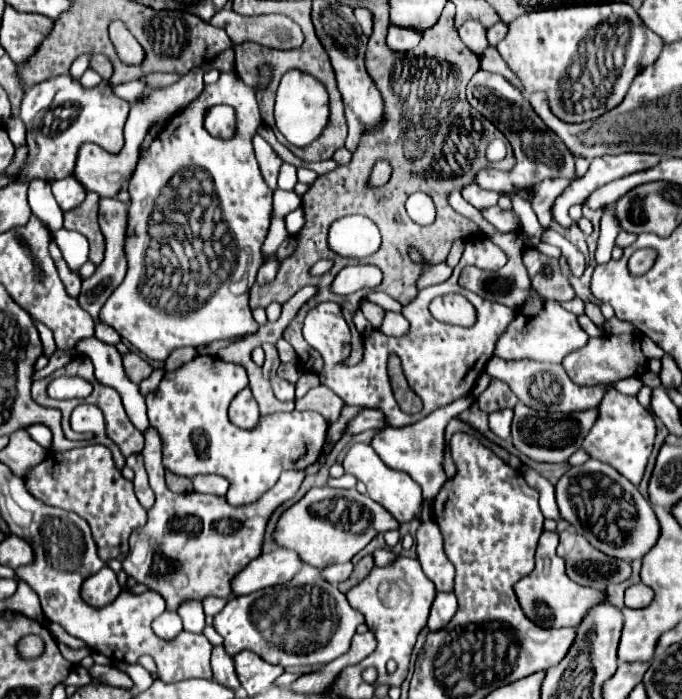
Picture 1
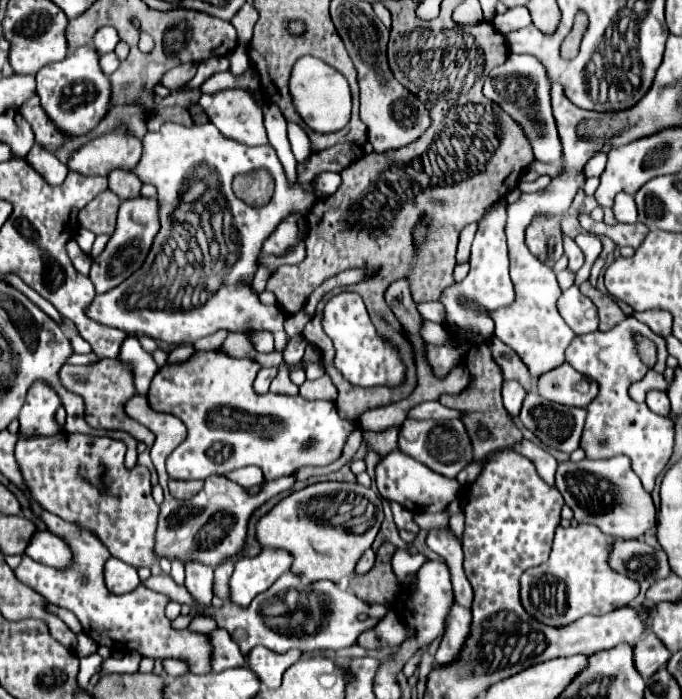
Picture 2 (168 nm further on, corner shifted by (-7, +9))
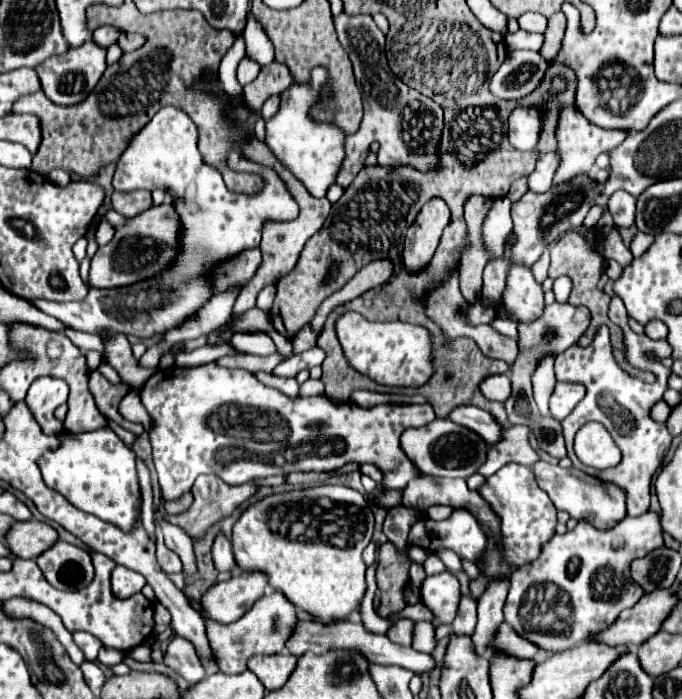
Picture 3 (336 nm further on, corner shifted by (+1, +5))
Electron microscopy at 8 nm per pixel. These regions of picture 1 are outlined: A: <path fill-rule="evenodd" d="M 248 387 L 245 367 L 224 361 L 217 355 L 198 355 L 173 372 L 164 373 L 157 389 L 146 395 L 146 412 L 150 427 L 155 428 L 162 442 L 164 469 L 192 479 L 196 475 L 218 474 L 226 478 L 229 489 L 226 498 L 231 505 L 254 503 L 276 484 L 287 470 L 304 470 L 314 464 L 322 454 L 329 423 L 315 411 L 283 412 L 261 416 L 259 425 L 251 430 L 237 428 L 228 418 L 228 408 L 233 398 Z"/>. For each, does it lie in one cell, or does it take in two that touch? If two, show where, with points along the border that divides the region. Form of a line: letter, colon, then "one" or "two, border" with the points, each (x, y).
A: one

